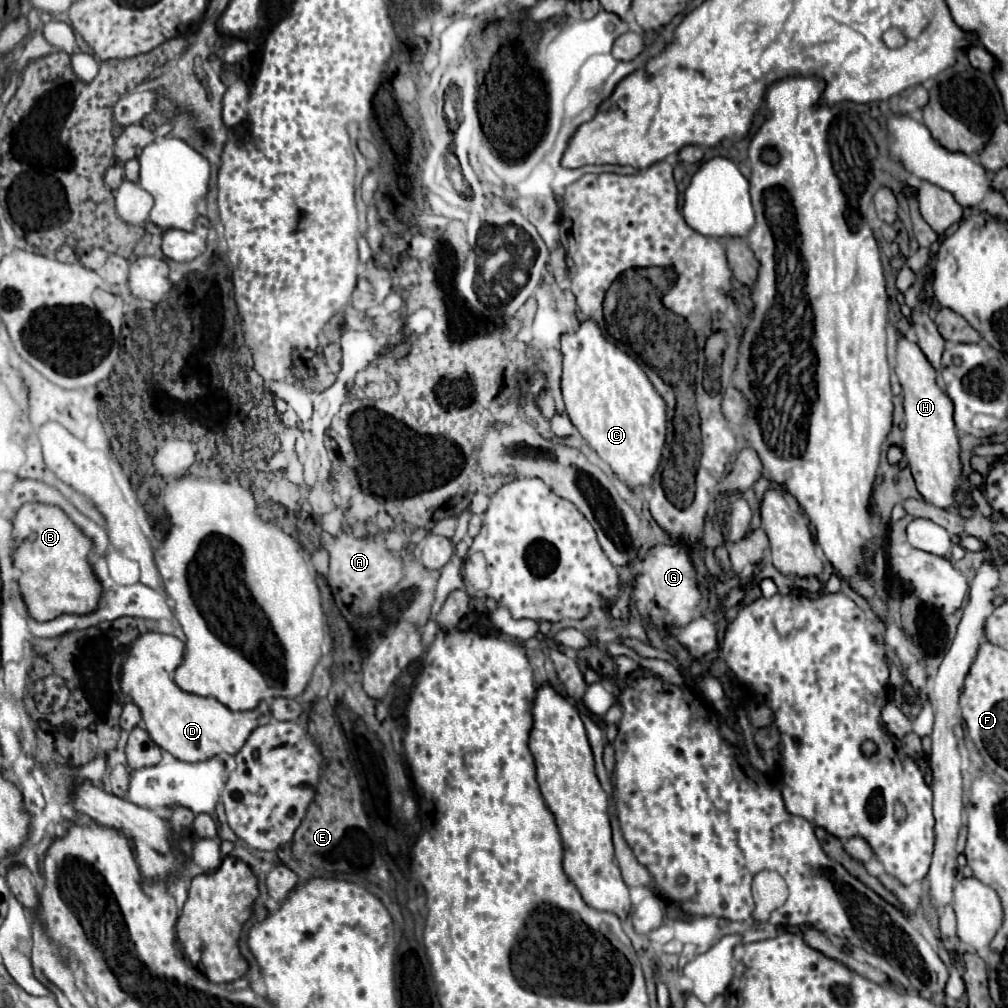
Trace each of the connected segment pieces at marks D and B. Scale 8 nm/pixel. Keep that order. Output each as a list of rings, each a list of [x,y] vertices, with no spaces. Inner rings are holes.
[[[145,632],[137,636],[131,644],[125,662],[121,666],[121,690],[131,698],[131,702],[141,710],[145,730],[153,742],[185,762],[207,760],[215,754],[227,752],[237,754],[245,744],[249,734],[259,726],[267,724],[271,718],[269,704],[263,700],[255,710],[233,712],[215,698],[203,698],[189,694],[175,684],[175,670],[183,662],[185,644],[171,634]]]
[[[23,504],[13,518],[11,560],[21,570],[19,588],[31,618],[39,622],[61,614],[87,614],[99,604],[101,584],[87,564],[91,540],[57,506]]]

